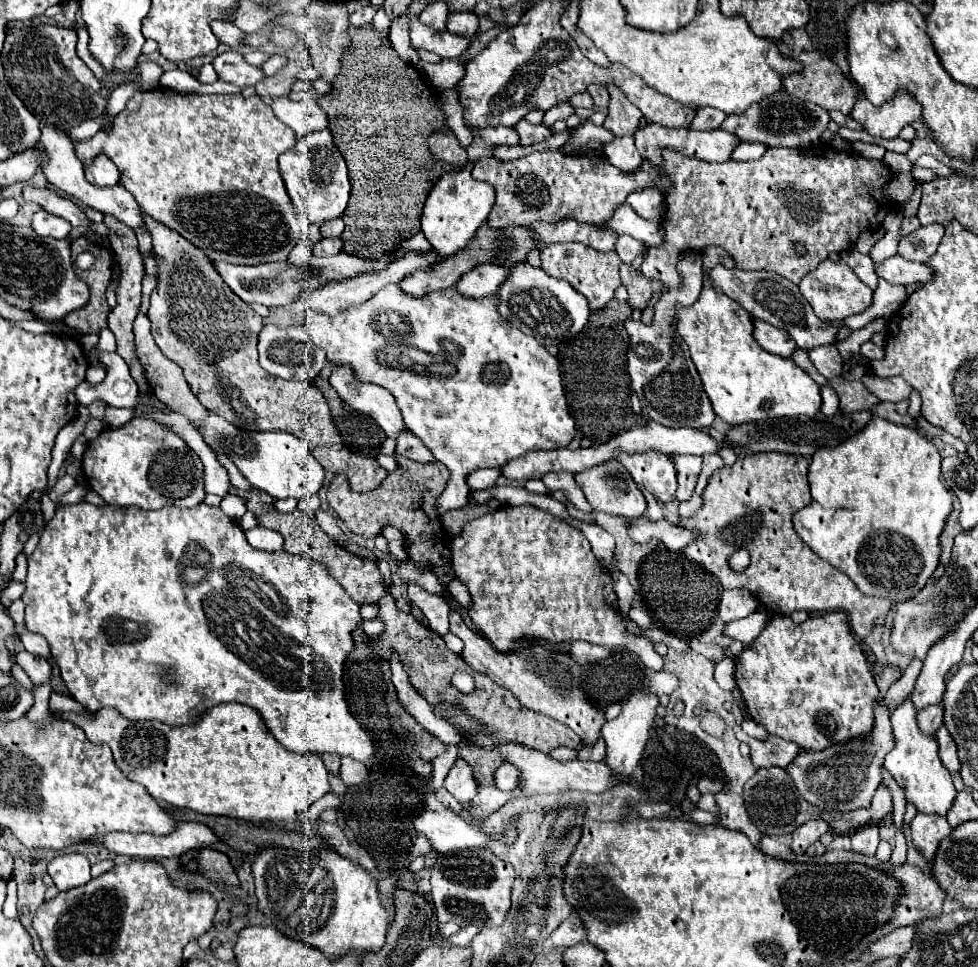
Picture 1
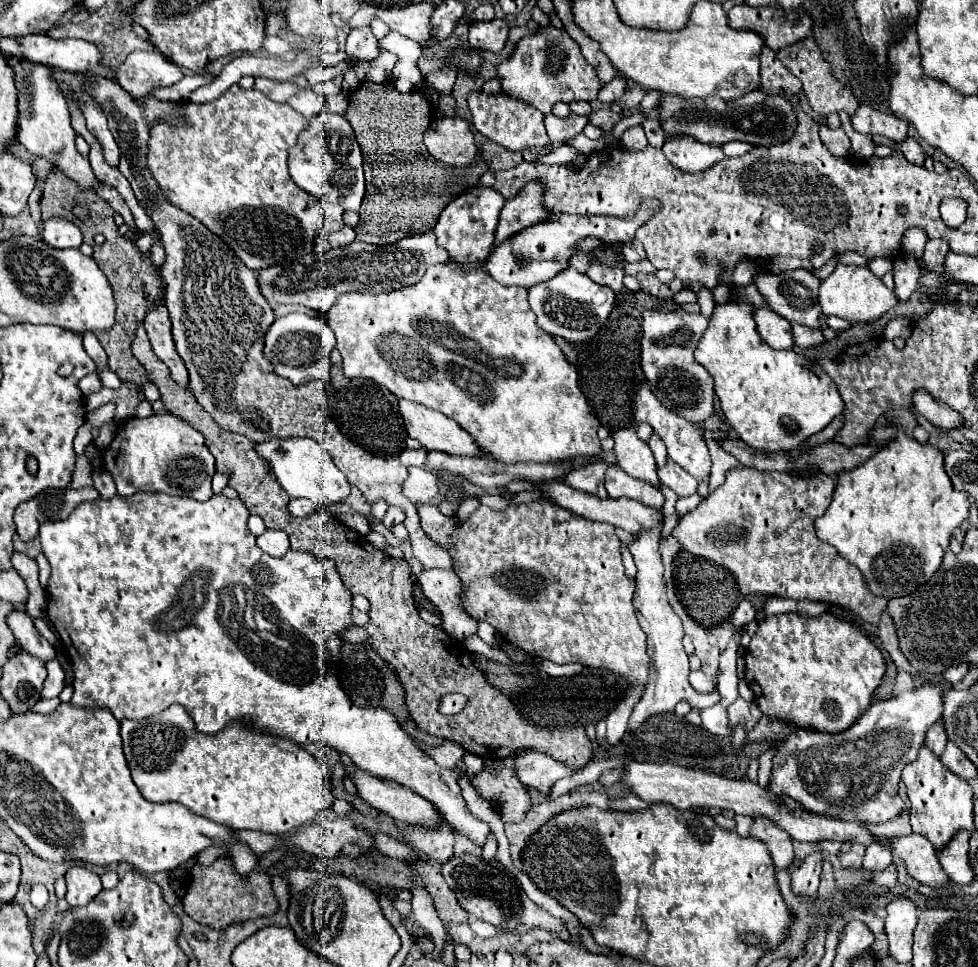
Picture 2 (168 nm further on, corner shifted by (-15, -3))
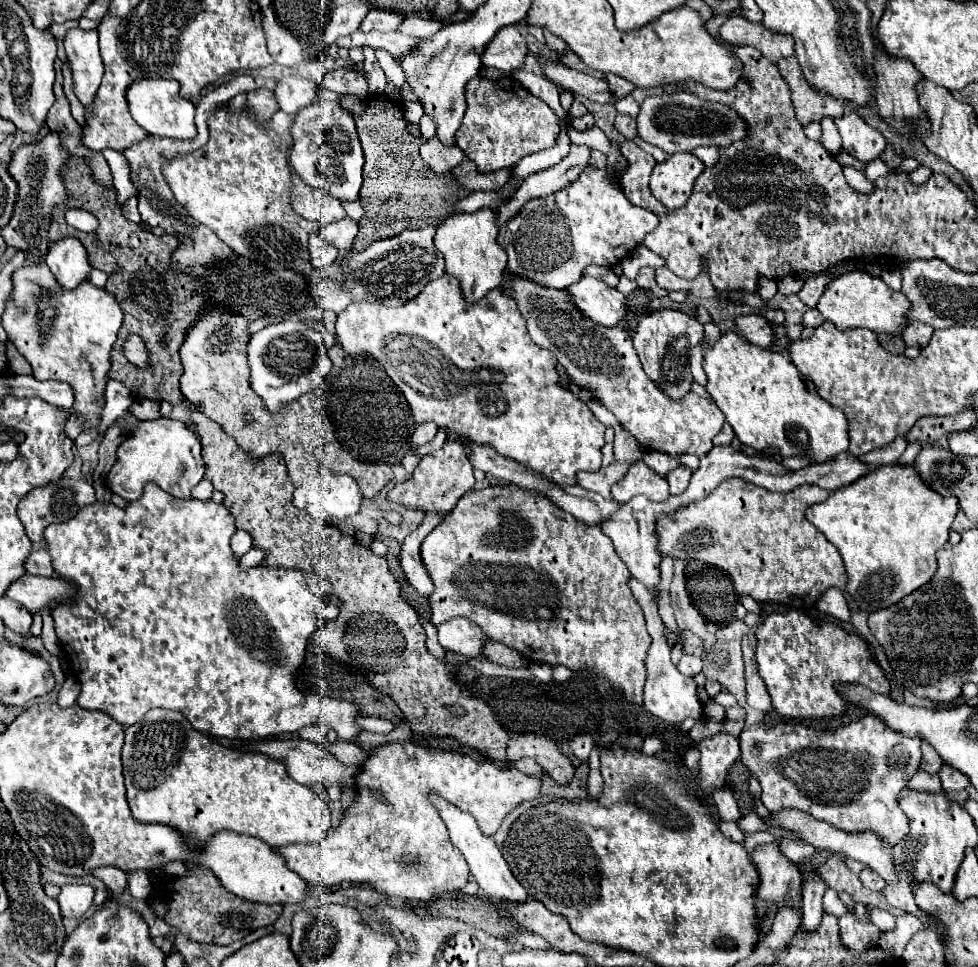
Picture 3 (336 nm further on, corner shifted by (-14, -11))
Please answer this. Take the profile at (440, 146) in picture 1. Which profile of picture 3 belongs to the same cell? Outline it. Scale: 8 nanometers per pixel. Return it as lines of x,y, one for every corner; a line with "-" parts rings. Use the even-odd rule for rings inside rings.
433,136
421,144
421,158
433,172
451,172
465,160
465,152
455,144
447,146
437,136

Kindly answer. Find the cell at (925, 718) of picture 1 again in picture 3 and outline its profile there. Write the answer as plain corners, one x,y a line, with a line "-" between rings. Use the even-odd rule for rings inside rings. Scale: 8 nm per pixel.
921,744
921,750
923,750
923,758
921,758
921,770
929,772
929,774
937,774
943,760
939,758
939,754
935,752
935,748
931,748
931,744

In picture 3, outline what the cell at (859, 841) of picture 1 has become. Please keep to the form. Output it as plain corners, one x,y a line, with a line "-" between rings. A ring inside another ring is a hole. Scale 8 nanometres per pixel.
865,868
865,870
859,874
859,878
861,878
863,886
869,888
869,890
883,890
883,888
885,888
885,880
883,880
875,870
871,870
871,868

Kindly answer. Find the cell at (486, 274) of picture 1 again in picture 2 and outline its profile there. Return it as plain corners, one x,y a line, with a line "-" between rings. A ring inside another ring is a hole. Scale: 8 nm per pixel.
648,198
640,202
634,216
568,216
562,212
560,216
556,216
556,212
548,212
548,220
544,224
534,224
532,228
524,228
524,232
512,236
512,240
494,246
492,254
486,260
486,270
500,284
532,288
534,284
546,282
552,276
556,276
556,272
568,268
568,260
570,256
576,254
576,244
580,240
592,236
606,246
632,242
636,230
642,224
646,224
658,210
660,202

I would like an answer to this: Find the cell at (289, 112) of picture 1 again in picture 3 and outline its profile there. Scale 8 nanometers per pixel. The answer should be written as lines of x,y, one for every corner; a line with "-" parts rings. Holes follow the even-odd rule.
299,76
281,78
279,86
275,88
275,96
277,96
279,108
287,114
295,114
299,112
299,108
305,108
317,100
315,84

